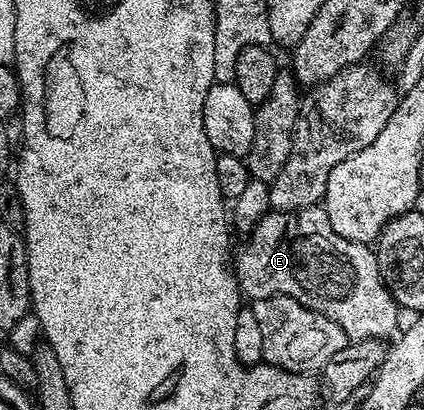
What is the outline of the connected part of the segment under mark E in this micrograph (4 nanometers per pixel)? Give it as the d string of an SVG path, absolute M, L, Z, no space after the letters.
M326 207L302 208L296 212L272 210L262 216L246 236L247 241L240 252L238 249L233 267L239 291L246 299L248 296L248 301L264 300L270 296L297 298L297 302L309 306L309 310L317 310L325 314L325 318L341 325L348 341L351 342L386 341L387 336L391 338L396 335L395 327L399 324L401 309L395 303L390 290L383 285L374 251L366 244L349 242L349 238L341 238L341 234L333 230L333 222L329 222Z

